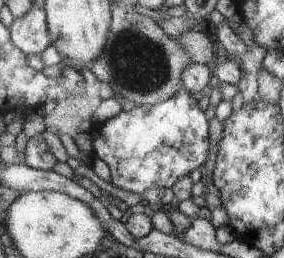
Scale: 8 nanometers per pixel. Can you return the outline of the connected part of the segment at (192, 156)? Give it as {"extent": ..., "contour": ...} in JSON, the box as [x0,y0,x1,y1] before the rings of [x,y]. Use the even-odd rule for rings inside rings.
{"extent":[91,86,210,195],"contour":[[[181,86],[167,101],[122,111],[110,121],[96,125],[91,137],[92,159],[100,158],[106,162],[110,169],[112,186],[142,195],[146,188],[172,188],[180,176],[189,175],[192,170],[204,164],[210,146],[210,123],[198,106],[198,97]]]}

